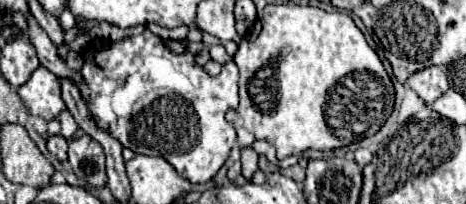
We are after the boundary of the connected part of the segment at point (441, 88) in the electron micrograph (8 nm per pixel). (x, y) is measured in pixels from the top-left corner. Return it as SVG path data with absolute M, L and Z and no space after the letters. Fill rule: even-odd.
M429 67L427 71L419 71L407 79L407 85L423 99L425 105L433 105L447 89L449 81L441 67Z

